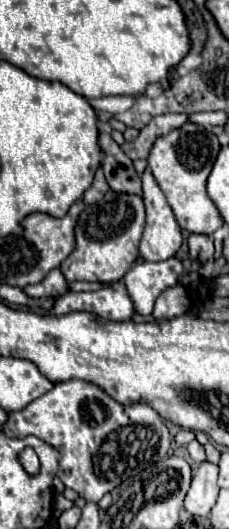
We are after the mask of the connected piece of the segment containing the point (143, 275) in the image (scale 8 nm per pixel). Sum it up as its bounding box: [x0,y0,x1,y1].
[124,257,182,315]

